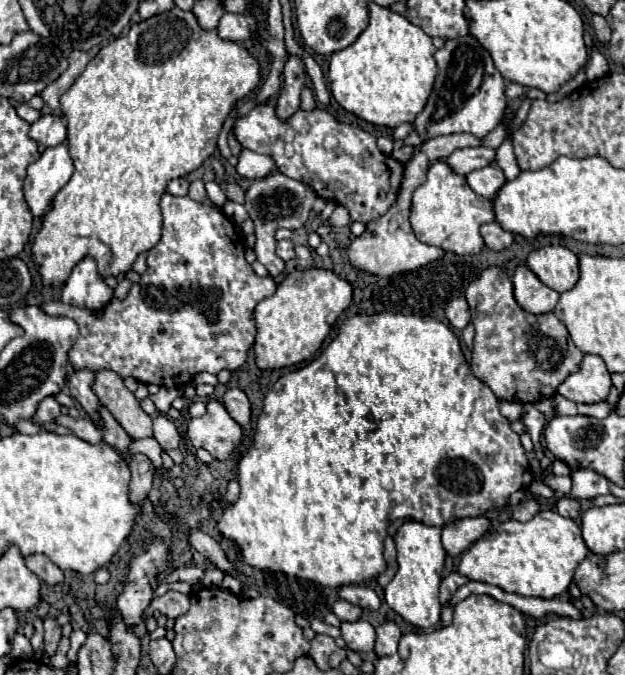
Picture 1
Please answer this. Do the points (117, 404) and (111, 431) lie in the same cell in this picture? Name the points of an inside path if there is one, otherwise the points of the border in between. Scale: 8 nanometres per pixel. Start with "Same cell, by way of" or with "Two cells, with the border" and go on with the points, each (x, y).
Two cells, with the border (101, 405), (104, 405), (114, 415), (120, 426), (133, 438), (133, 441)

